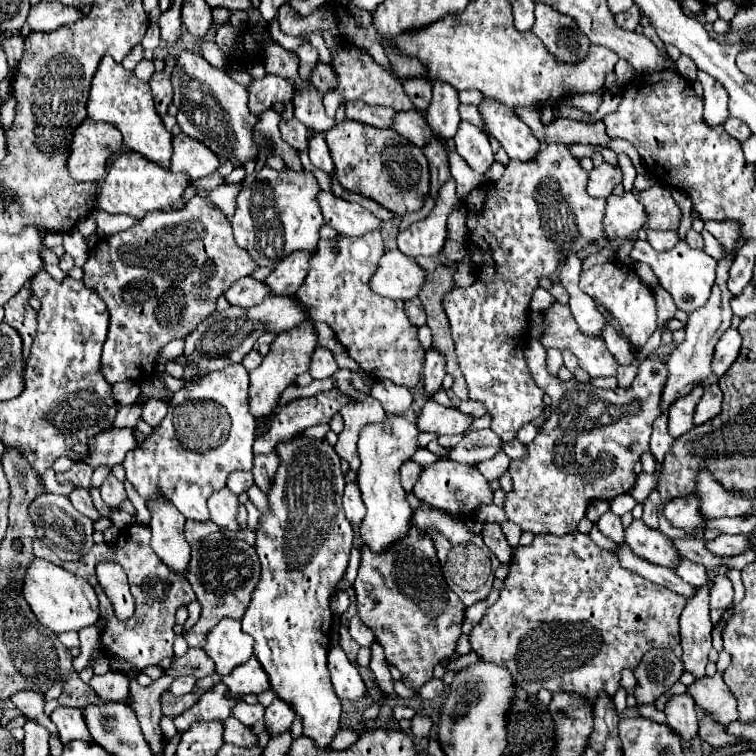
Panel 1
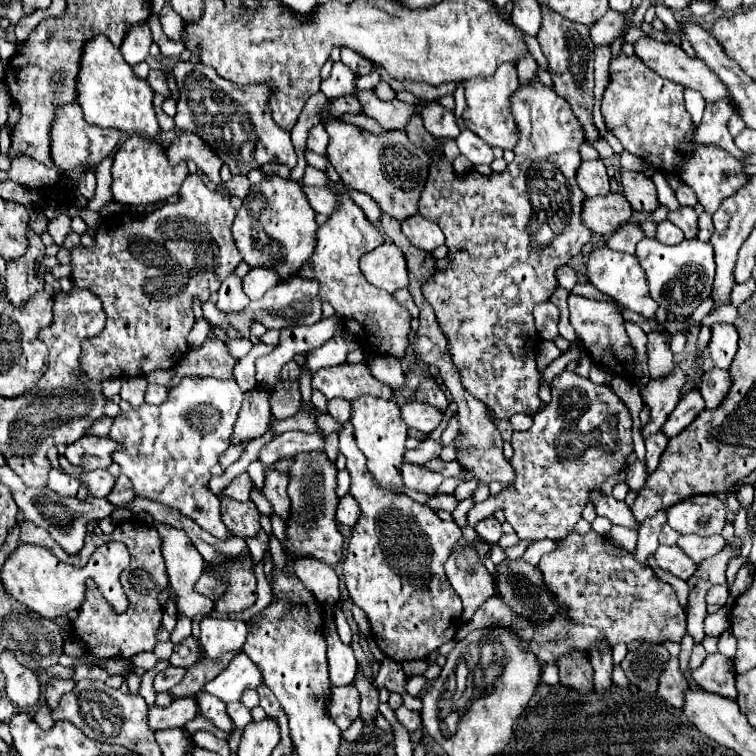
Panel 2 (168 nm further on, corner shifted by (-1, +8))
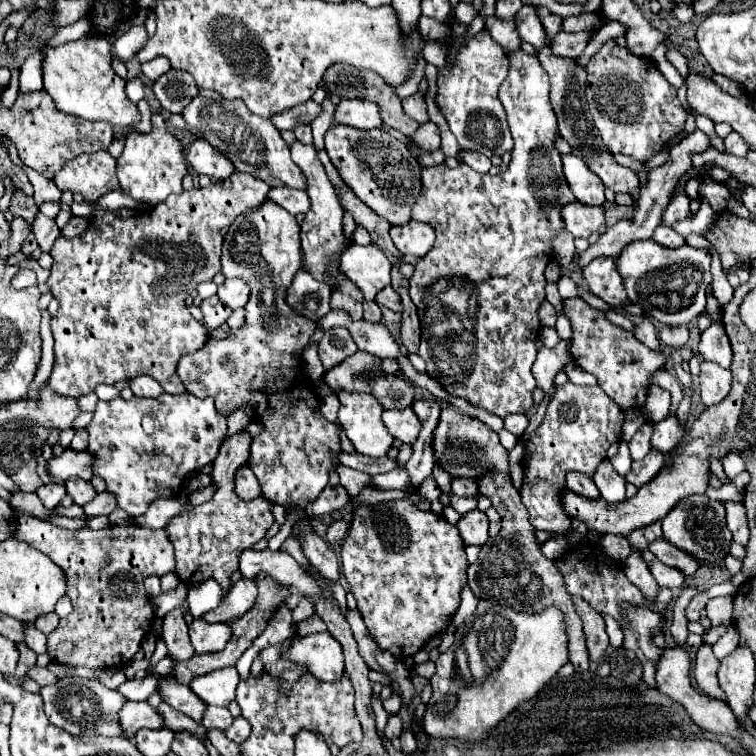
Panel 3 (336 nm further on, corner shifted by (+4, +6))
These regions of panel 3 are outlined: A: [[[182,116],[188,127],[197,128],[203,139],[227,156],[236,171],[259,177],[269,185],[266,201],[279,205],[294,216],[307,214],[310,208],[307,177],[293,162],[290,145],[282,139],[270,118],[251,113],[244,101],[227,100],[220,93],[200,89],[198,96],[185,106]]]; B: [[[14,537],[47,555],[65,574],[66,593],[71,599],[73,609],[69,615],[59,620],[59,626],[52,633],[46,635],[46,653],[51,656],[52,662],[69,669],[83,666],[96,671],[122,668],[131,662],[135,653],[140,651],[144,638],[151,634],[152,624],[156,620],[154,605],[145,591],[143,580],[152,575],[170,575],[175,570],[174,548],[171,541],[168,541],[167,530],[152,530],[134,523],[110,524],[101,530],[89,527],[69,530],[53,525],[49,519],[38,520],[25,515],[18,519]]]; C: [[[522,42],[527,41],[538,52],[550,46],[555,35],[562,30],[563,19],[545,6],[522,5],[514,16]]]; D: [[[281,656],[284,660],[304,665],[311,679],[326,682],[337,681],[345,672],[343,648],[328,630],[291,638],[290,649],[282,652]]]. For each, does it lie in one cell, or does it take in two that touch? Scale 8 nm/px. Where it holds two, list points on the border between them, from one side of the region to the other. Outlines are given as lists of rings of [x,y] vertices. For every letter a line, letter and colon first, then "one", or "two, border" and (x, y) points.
A: two, border (270, 188), (290, 187), (305, 190)
B: one
C: two, border (536, 6), (536, 14), (550, 41)
D: one

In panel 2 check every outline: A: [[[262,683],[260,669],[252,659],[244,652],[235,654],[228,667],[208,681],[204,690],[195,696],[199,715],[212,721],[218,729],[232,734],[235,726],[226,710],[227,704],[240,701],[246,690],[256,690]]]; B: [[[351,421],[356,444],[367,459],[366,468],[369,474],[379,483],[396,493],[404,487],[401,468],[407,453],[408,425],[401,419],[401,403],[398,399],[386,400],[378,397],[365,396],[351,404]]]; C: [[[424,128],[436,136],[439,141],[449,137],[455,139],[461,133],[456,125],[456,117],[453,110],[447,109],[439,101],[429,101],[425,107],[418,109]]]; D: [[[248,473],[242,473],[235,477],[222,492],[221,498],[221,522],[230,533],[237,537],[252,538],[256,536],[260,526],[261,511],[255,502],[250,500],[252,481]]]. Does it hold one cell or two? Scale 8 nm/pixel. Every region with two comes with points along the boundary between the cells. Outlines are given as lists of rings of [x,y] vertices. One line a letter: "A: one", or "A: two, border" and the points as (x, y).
A: two, border (202, 691), (213, 694), (226, 704)
B: one
C: one
D: two, border (221, 498), (227, 497), (241, 502), (249, 500)

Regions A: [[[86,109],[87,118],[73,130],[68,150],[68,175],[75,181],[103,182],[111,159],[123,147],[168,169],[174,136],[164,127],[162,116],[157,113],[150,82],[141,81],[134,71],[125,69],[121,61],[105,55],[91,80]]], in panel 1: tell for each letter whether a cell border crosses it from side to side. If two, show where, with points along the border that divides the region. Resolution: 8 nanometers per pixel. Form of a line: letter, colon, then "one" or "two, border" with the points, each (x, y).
A: two, border (87, 118), (108, 122), (112, 125), (121, 135), (124, 146)

